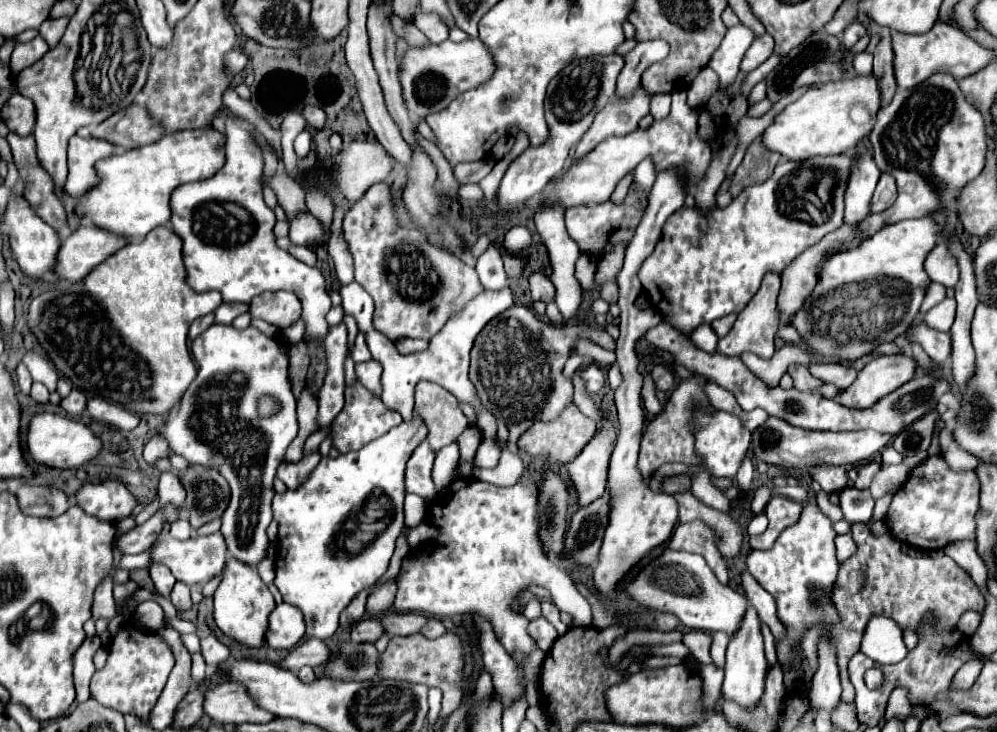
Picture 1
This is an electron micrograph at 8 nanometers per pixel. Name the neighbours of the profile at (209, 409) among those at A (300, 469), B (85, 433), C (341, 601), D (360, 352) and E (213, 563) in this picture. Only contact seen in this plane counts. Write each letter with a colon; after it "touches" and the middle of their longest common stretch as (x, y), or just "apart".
A: touches (275, 477)
B: apart
C: touches (271, 506)
D: apart
E: touches (225, 542)

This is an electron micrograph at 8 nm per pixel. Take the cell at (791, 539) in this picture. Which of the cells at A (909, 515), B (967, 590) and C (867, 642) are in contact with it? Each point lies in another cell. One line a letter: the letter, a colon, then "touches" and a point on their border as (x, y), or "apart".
A: apart
B: touches (830, 604)
C: apart

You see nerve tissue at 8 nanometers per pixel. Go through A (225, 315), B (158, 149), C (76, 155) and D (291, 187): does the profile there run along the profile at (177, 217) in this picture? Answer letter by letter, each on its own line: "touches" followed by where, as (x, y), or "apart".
A: touches (236, 302)
B: touches (195, 180)
C: apart
D: touches (261, 181)

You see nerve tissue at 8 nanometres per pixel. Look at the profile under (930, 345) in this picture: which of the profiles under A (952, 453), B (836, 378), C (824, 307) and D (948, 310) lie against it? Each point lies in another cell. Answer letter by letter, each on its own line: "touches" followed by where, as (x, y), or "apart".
A: apart
B: apart
C: touches (911, 324)
D: touches (933, 328)

